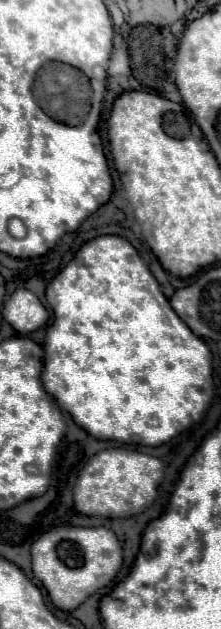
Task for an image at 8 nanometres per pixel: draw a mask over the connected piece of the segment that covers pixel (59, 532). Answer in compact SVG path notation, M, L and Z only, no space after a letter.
M55 526L41 534L31 546L33 574L49 592L51 602L59 610L75 610L95 590L107 586L121 568L123 550L113 530L105 526L83 528L83 526Z

